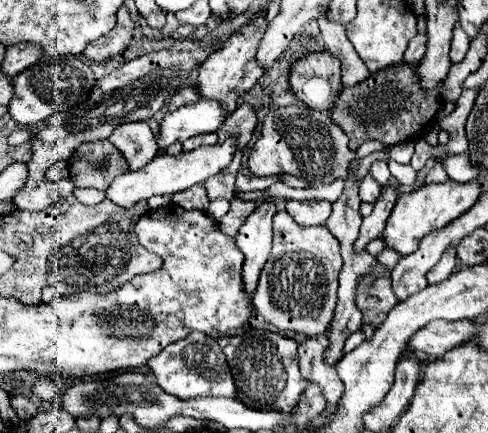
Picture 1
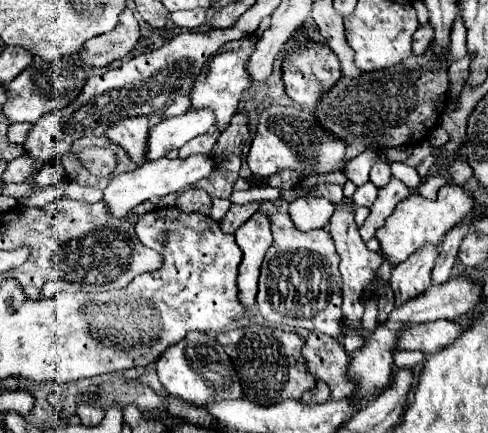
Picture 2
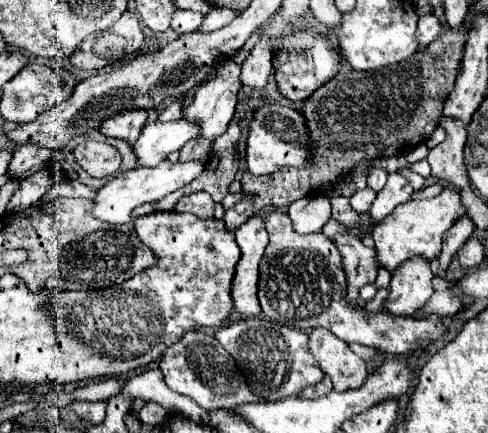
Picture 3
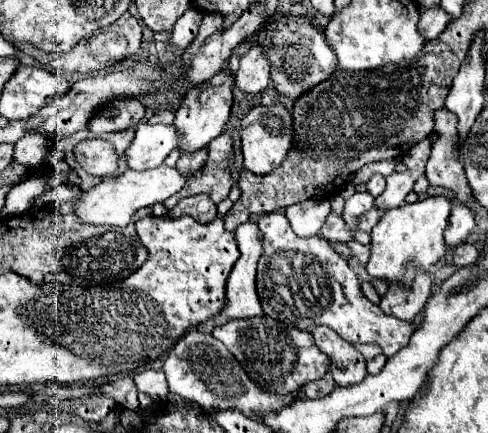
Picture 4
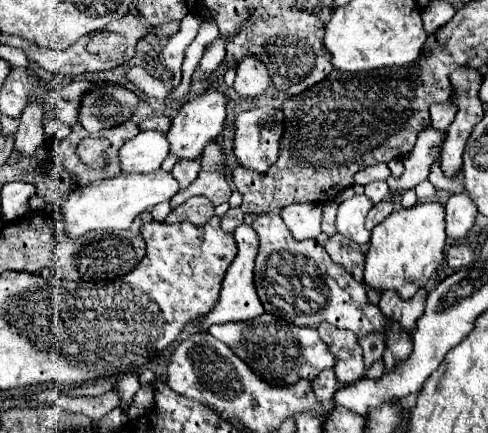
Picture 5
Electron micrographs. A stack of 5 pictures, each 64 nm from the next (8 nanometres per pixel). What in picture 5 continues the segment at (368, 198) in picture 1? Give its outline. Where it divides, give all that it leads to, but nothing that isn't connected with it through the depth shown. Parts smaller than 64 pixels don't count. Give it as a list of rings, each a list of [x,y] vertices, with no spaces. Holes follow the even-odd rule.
[[[356,194],[350,200],[344,200],[338,208],[336,228],[342,236],[348,236],[350,240],[356,240],[356,244],[366,246],[370,242],[370,232],[364,228],[364,218],[368,210],[372,208],[372,200],[368,200],[366,194]]]

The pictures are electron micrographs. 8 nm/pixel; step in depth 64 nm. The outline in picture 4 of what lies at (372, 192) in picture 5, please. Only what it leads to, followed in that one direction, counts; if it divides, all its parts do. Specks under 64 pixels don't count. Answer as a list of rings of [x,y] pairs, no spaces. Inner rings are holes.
[[[374,174],[374,176],[366,182],[366,188],[368,188],[368,192],[376,198],[376,196],[380,196],[380,194],[384,192],[384,188],[386,188],[386,178],[384,178],[382,174]]]

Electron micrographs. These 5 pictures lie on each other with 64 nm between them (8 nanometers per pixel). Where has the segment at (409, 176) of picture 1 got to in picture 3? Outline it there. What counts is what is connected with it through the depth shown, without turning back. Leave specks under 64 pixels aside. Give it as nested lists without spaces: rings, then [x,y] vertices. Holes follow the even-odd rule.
[[[400,168],[400,170],[396,170],[398,174],[402,174],[410,184],[412,184],[412,188],[414,190],[420,190],[420,188],[424,188],[424,178],[420,176],[420,174],[416,174],[416,172],[412,172],[410,168]]]

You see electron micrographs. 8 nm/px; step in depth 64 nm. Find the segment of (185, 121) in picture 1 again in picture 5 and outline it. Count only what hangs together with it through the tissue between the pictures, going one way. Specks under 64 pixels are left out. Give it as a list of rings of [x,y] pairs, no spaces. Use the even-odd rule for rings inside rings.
[[[140,130],[140,134],[132,140],[128,140],[122,148],[120,148],[120,164],[122,164],[122,172],[154,172],[160,168],[160,164],[164,162],[164,158],[168,156],[168,136],[166,132],[160,130]]]

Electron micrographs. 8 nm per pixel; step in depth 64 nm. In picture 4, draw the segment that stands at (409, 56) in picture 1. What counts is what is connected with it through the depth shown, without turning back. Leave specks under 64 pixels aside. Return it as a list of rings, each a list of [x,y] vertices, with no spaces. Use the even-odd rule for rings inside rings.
[[[442,8],[424,10],[420,14],[418,32],[420,32],[420,36],[424,36],[424,40],[434,40],[442,34],[442,30],[448,26],[448,22],[450,22],[450,16]]]

